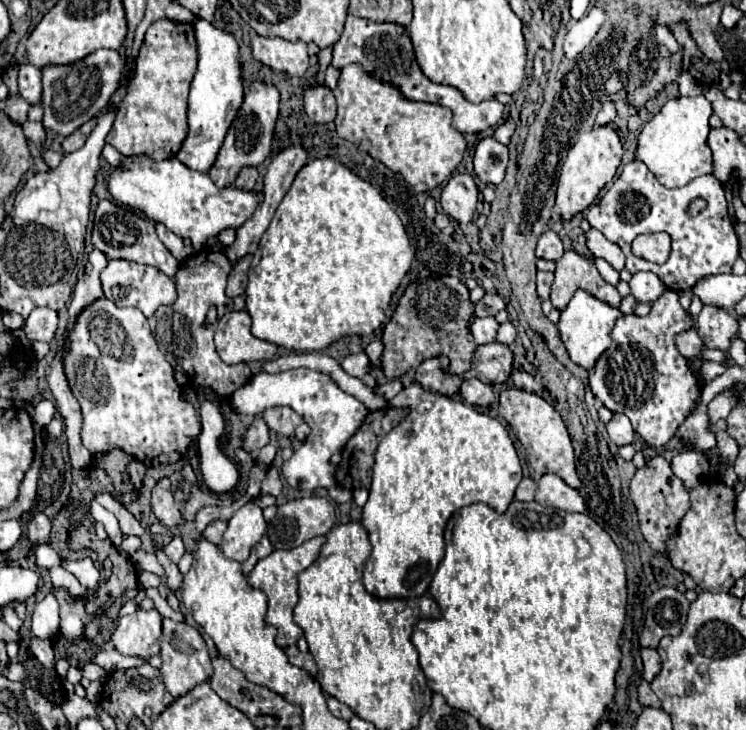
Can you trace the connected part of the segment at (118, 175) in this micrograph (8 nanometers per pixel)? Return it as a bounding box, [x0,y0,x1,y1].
[107,156,263,250]

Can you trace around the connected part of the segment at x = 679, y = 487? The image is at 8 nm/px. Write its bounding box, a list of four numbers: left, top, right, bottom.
[629,454,691,554]

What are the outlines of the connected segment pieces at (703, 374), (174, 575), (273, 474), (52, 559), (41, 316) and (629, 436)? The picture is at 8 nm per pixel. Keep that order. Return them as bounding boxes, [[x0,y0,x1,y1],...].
[[697,362,727,386],[157,550,183,592],[261,468,281,496],[35,546,61,570],[25,308,57,342],[607,414,635,446]]

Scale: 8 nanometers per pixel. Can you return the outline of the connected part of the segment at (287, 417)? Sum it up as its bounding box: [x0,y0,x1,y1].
[261,406,303,438]

